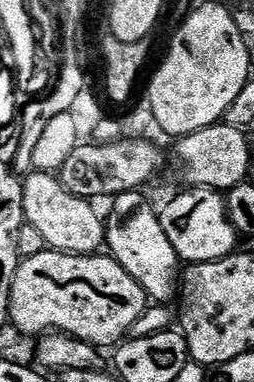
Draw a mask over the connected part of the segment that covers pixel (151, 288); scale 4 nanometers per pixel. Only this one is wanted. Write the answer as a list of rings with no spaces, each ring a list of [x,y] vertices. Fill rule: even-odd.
[[[142,191],[118,194],[106,219],[106,247],[110,257],[144,288],[145,295],[157,304],[167,304],[176,297],[181,261],[163,230],[158,211],[148,206]]]

